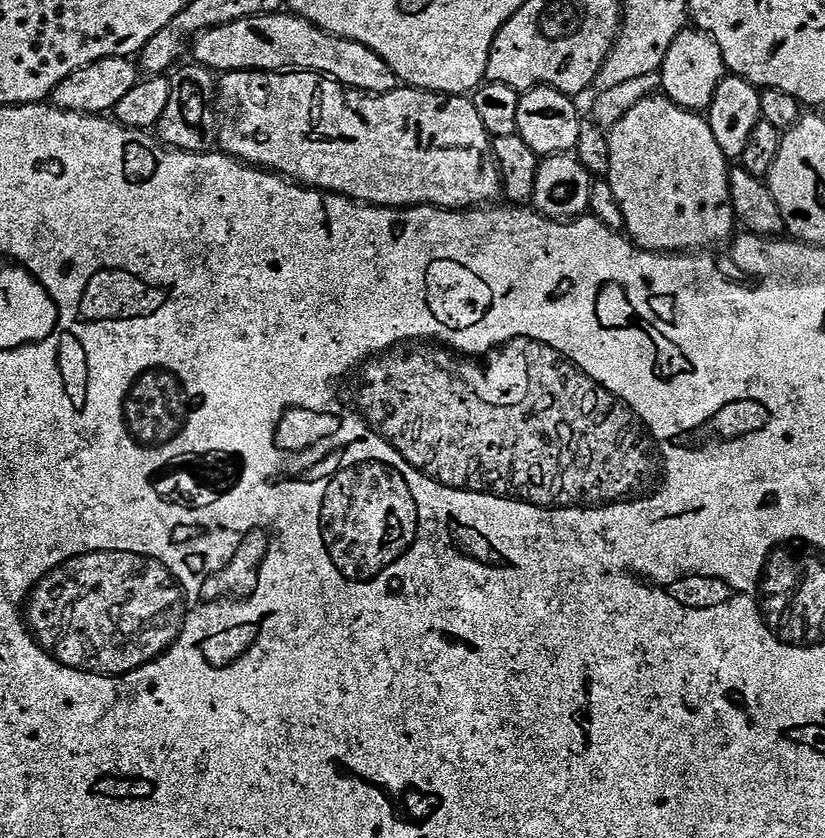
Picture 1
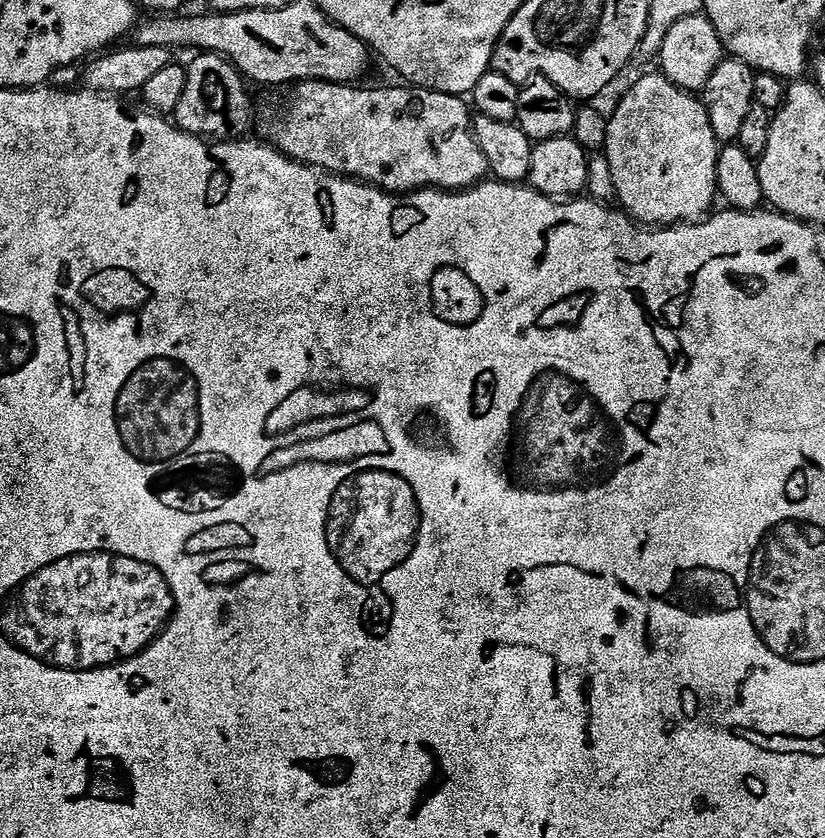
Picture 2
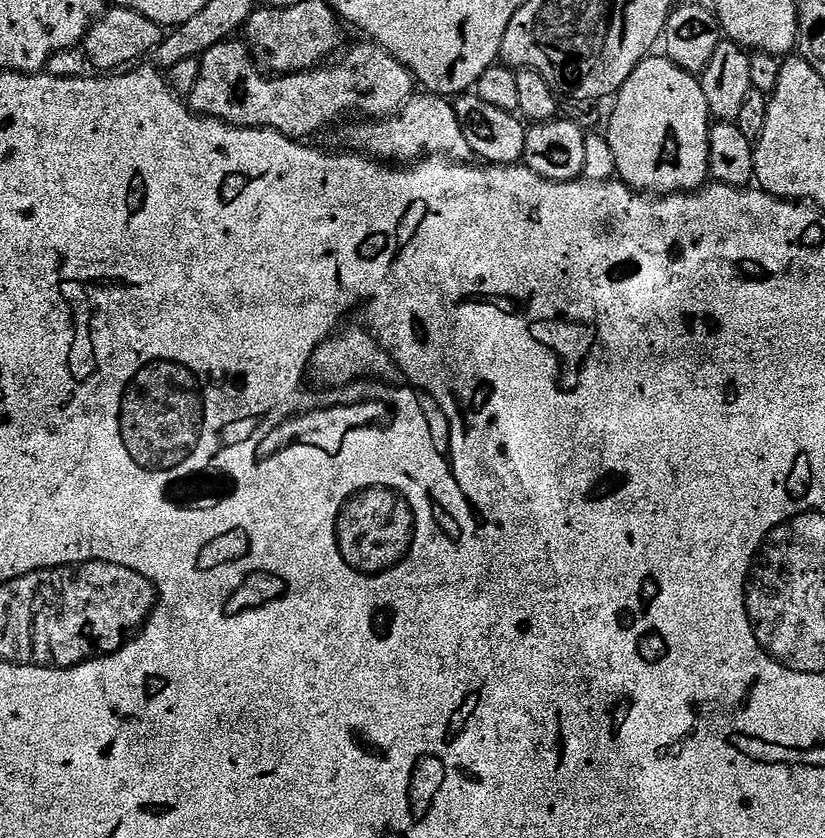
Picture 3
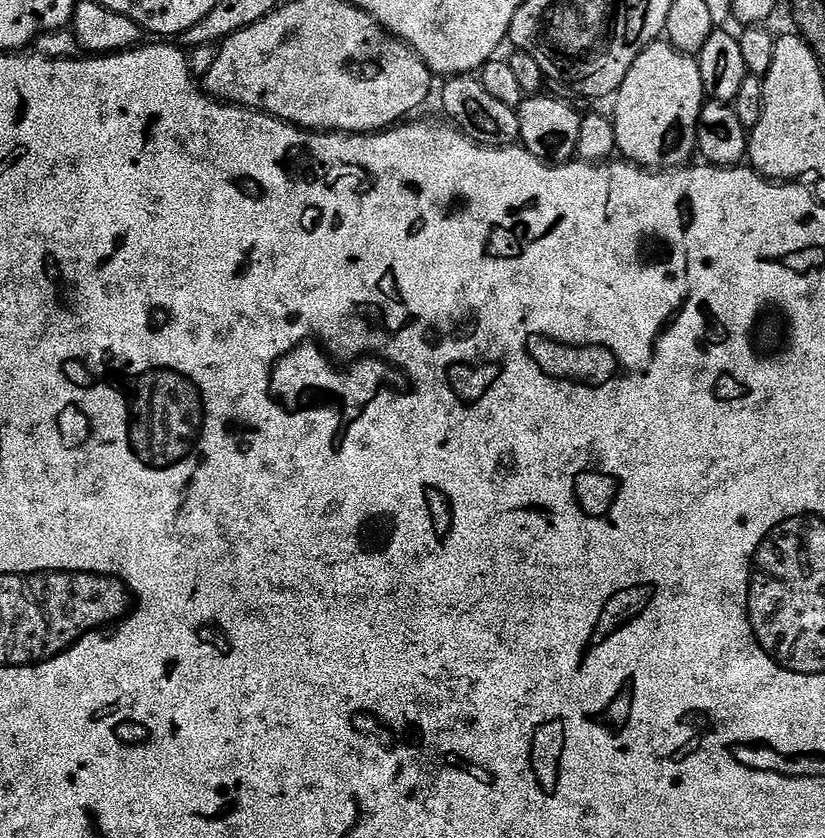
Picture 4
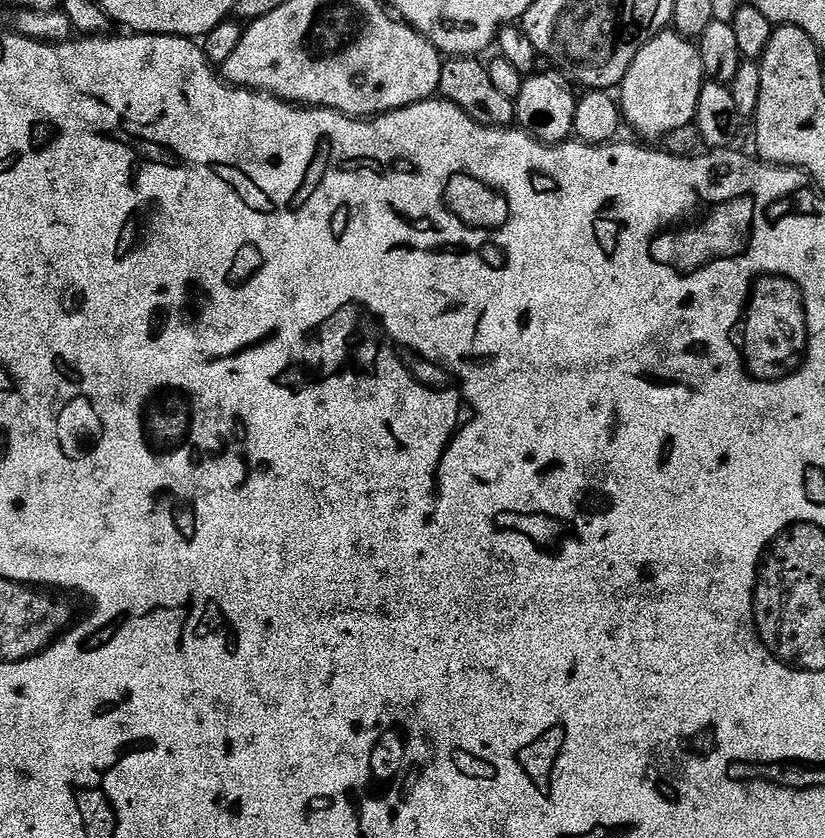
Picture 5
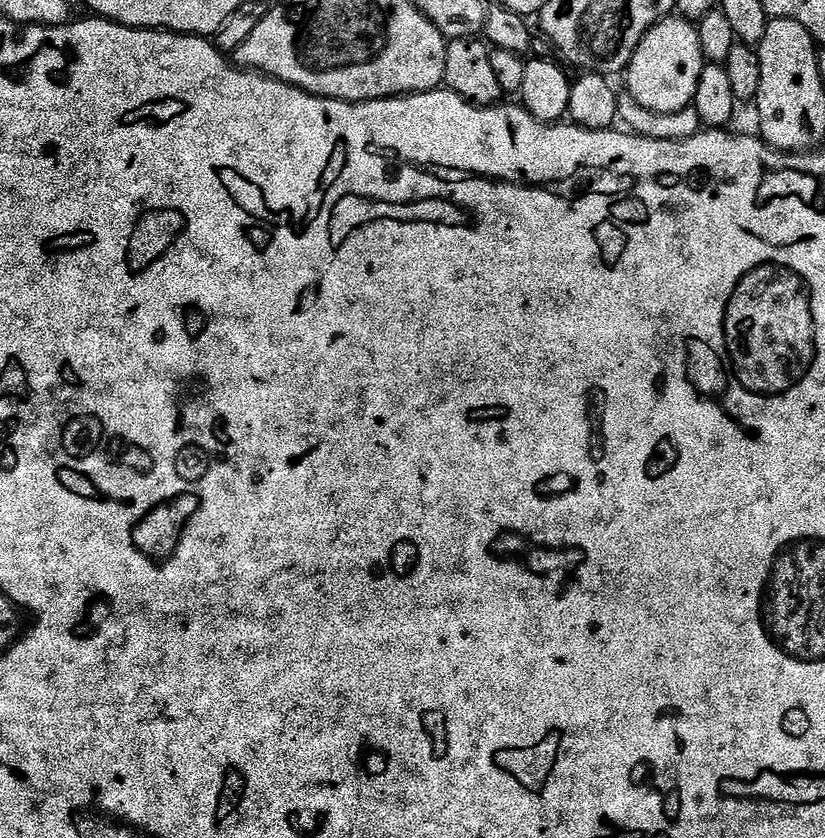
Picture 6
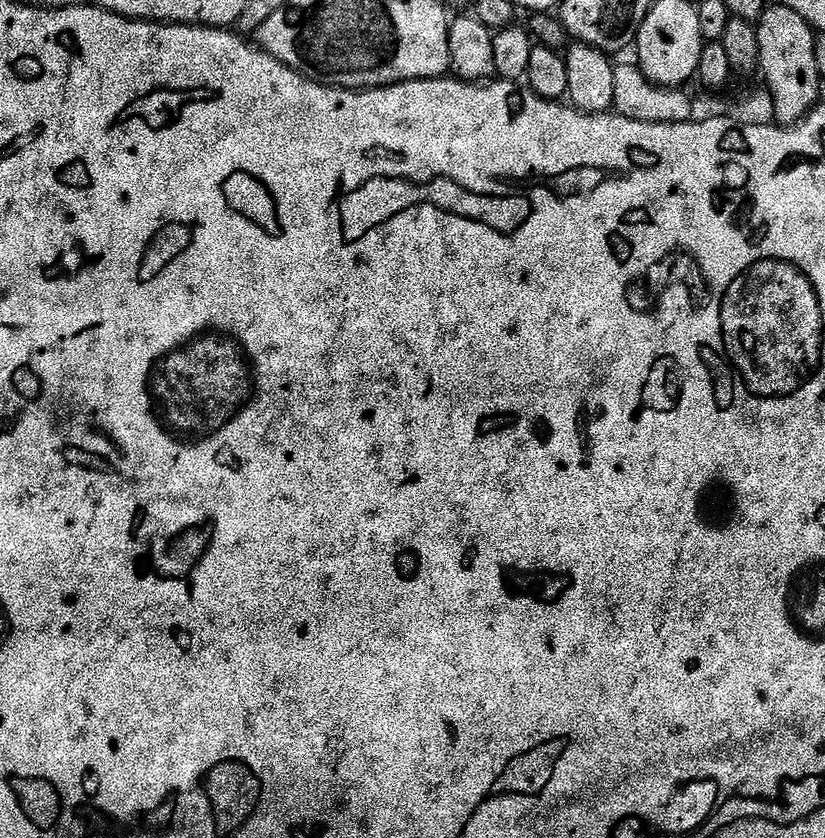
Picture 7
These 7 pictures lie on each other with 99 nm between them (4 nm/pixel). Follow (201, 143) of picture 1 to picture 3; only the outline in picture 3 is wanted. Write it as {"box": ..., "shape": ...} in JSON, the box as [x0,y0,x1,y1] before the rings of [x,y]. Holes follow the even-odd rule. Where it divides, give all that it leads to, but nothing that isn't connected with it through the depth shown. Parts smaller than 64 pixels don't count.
{"box":[186,38,414,141],"shape":[[[232,38],[223,44],[206,50],[199,57],[200,69],[192,92],[186,96],[186,103],[194,112],[202,116],[212,116],[236,128],[273,128],[291,140],[303,141],[304,136],[312,136],[323,130],[327,124],[357,112],[360,118],[383,118],[399,113],[401,106],[414,95],[414,81],[411,72],[398,58],[394,58],[377,44],[363,42],[356,44],[344,56],[341,64],[333,68],[321,66],[306,72],[291,74],[265,74],[252,59],[247,44]]]}

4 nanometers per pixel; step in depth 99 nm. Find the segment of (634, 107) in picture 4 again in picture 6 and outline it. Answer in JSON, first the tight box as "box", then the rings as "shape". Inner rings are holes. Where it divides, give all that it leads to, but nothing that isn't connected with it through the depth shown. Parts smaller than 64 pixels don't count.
{"box":[626,14,705,114],"shape":[[[673,14],[660,20],[657,24],[653,24],[652,29],[642,38],[638,50],[634,50],[634,58],[626,69],[627,95],[634,97],[639,104],[646,106],[647,109],[658,110],[662,114],[670,114],[687,108],[695,101],[698,78],[702,78],[705,63],[699,27],[693,21]]]}

